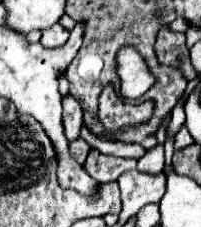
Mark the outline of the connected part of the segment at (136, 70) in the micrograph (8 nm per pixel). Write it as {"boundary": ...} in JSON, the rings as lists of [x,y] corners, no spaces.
{"boundary":[[[122,46],[118,50],[116,72],[120,78],[120,94],[124,98],[140,98],[156,82],[146,60],[134,50],[134,46]]]}

